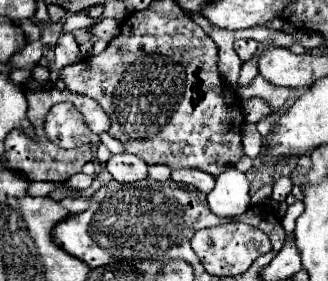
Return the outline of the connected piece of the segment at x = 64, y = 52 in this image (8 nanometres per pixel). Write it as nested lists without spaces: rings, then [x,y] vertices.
[[[62,32],[56,44],[56,62],[62,66],[68,66],[78,60],[78,42],[72,32]]]

